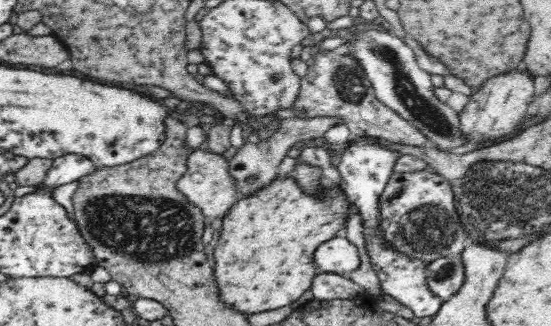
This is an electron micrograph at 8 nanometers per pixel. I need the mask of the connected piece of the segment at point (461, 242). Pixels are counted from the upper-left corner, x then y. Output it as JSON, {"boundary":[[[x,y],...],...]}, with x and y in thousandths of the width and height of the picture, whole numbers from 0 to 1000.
{"boundary":[[[771,525],[721,531],[713,528],[695,592],[688,607],[688,669],[691,721],[699,742],[706,742],[719,770],[748,794],[766,798],[775,816],[788,798],[809,785],[833,785],[853,745],[851,718],[837,684],[833,656],[826,641],[826,607],[819,561],[797,531]]]}

